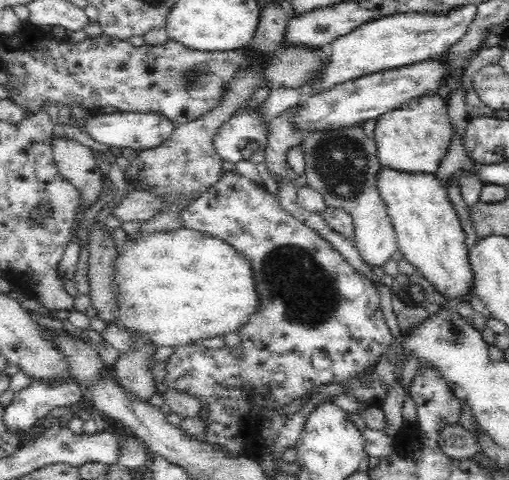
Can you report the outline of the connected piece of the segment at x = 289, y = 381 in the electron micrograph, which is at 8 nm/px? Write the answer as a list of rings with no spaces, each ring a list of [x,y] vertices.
[[[234,171],[224,173],[223,178],[210,186],[206,192],[194,201],[190,206],[187,206],[180,212],[179,219],[181,226],[205,233],[208,237],[220,239],[226,244],[229,244],[236,254],[244,257],[252,269],[252,280],[254,280],[254,290],[256,296],[260,300],[258,310],[250,315],[250,318],[238,327],[237,333],[240,336],[240,344],[234,346],[222,346],[222,348],[205,348],[201,342],[178,345],[174,348],[174,352],[164,361],[165,377],[164,384],[168,389],[173,391],[184,392],[188,396],[195,398],[199,402],[200,421],[204,423],[204,430],[200,436],[200,441],[204,444],[209,444],[215,452],[223,452],[225,458],[249,458],[256,461],[256,458],[266,451],[266,444],[261,444],[253,441],[258,435],[261,425],[265,422],[264,410],[268,412],[278,412],[284,406],[292,404],[294,400],[302,398],[304,394],[312,391],[313,388],[322,386],[322,384],[344,384],[352,378],[357,378],[364,370],[368,368],[379,368],[383,361],[383,355],[387,348],[392,344],[393,336],[390,329],[386,325],[386,320],[380,309],[380,295],[377,289],[374,288],[372,282],[367,277],[360,275],[354,271],[354,268],[347,263],[347,260],[336,249],[328,244],[323,238],[316,234],[316,231],[308,228],[307,225],[292,217],[288,212],[282,209],[279,200],[274,198],[272,193],[269,193],[266,188],[261,187],[243,176],[236,174]]]

